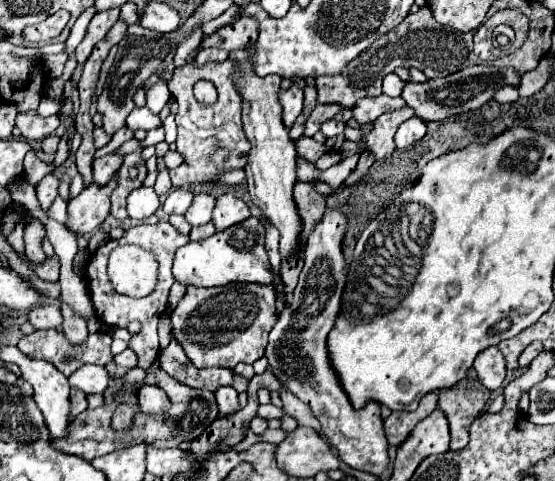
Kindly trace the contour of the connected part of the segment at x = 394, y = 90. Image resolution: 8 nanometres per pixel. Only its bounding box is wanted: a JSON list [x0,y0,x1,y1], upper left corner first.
[384,74,404,96]

